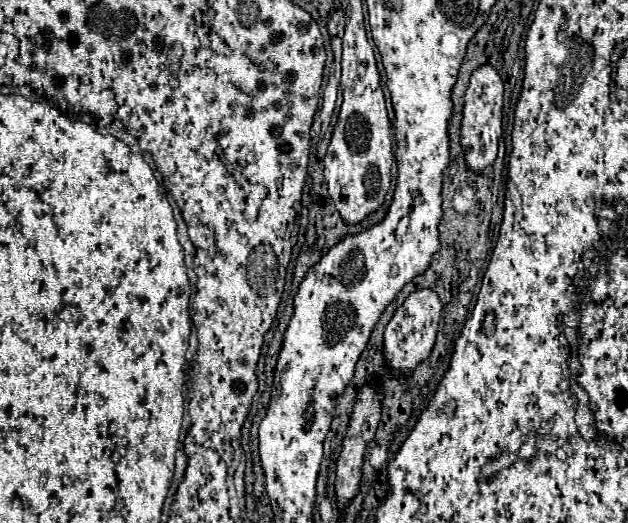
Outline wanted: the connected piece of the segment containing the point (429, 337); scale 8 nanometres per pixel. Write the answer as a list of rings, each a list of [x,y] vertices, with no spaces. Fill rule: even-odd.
[[[416,290],[396,310],[384,332],[384,358],[392,366],[394,374],[410,374],[416,364],[428,358],[436,340],[440,312],[442,312],[440,298],[432,290]]]

